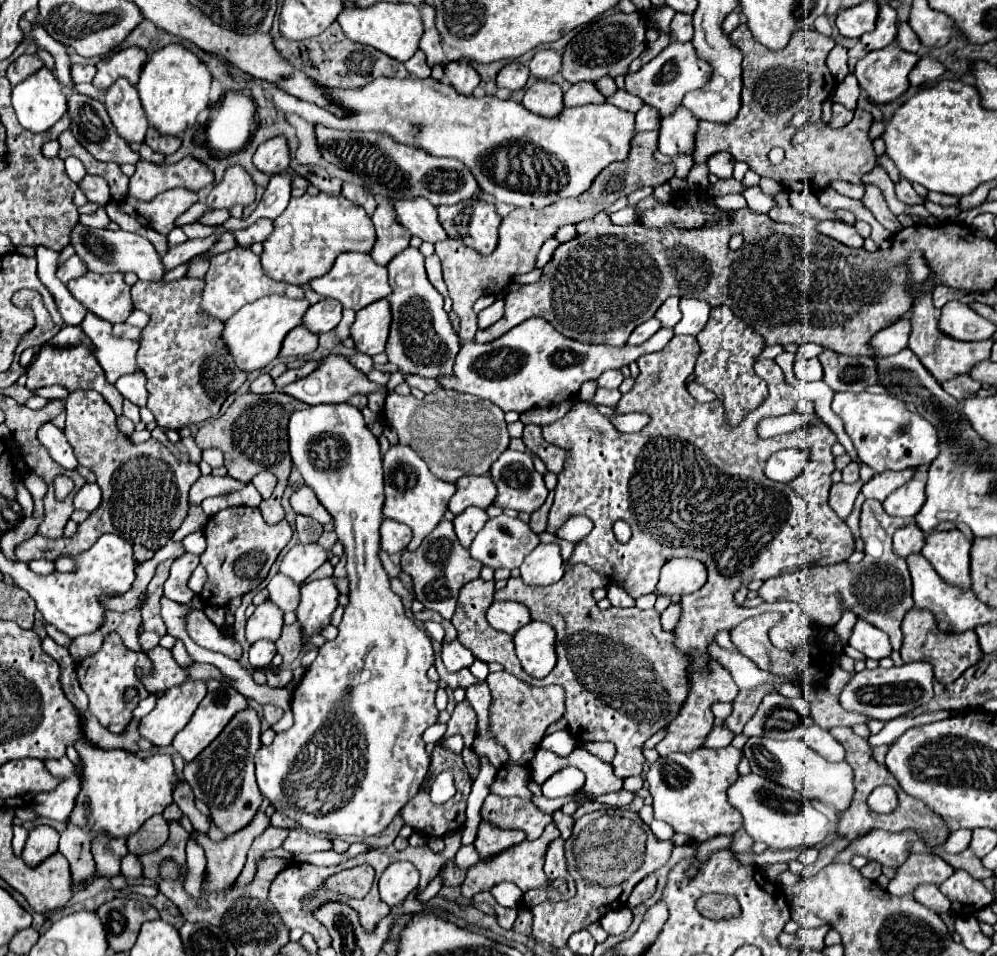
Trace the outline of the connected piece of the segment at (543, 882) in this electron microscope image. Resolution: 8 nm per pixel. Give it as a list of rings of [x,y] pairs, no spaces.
[[[551,822],[545,830],[543,830],[543,836],[539,836],[539,840],[525,840],[521,844],[517,844],[515,848],[509,848],[507,852],[495,856],[495,860],[489,860],[489,862],[479,862],[475,866],[471,866],[467,870],[467,880],[463,882],[463,898],[473,898],[475,894],[479,892],[485,892],[485,890],[491,890],[493,886],[497,886],[499,882],[513,882],[517,884],[523,892],[531,890],[531,888],[549,888],[549,880],[543,872],[543,856],[545,856],[545,850],[549,846],[551,840],[555,840],[559,836],[559,830],[555,828],[555,824]]]

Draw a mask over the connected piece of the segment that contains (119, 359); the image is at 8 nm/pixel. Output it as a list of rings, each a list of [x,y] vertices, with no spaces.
[[[87,312],[87,316],[81,322],[81,328],[95,344],[97,348],[95,358],[105,370],[105,376],[111,384],[115,384],[119,376],[137,370],[135,354],[139,344],[135,340],[123,340],[113,336],[111,324],[107,320],[101,320],[93,312]]]

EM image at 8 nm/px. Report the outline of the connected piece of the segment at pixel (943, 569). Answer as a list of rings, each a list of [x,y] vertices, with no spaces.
[[[933,530],[921,554],[931,562],[945,584],[965,590],[969,588],[969,548],[971,542],[959,530]]]

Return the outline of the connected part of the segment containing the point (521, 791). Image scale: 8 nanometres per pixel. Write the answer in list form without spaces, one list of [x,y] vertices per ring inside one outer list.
[[[489,672],[487,684],[491,688],[491,708],[489,708],[489,728],[495,742],[503,744],[509,752],[509,760],[497,770],[497,776],[491,784],[491,794],[502,797],[519,796],[525,800],[533,798],[529,790],[531,766],[529,762],[535,758],[541,738],[551,722],[559,720],[565,712],[565,692],[559,686],[537,688],[517,680],[507,672]]]

